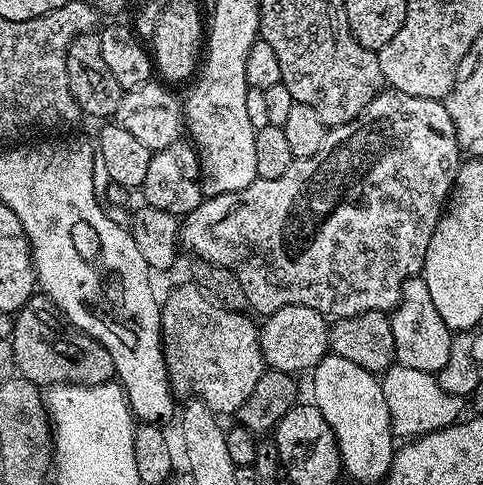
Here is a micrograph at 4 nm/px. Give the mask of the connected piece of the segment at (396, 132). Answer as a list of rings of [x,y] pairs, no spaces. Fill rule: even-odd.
[[[386,87],[375,95],[372,103],[368,103],[368,107],[356,119],[343,125],[333,126],[326,134],[324,147],[320,147],[320,151],[316,155],[295,159],[288,167],[288,171],[284,171],[284,175],[280,175],[280,179],[257,180],[248,187],[244,187],[244,191],[232,191],[204,199],[197,150],[191,144],[179,141],[151,154],[148,172],[140,191],[144,193],[143,200],[148,205],[156,207],[157,210],[168,211],[169,214],[182,217],[180,221],[180,245],[183,250],[191,249],[198,261],[228,267],[228,271],[232,271],[232,275],[236,275],[236,279],[240,279],[240,287],[244,287],[244,295],[249,308],[251,310],[254,308],[255,314],[265,315],[272,311],[280,311],[280,307],[288,307],[289,305],[312,307],[327,319],[355,317],[368,311],[389,314],[395,309],[402,297],[404,283],[421,274],[422,264],[426,262],[428,243],[436,231],[436,223],[442,217],[442,210],[446,208],[446,202],[450,200],[450,190],[454,187],[458,167],[464,160],[462,153],[464,153],[464,149],[458,143],[452,115],[448,115],[442,101],[420,99],[416,95],[404,95],[400,91]]]

